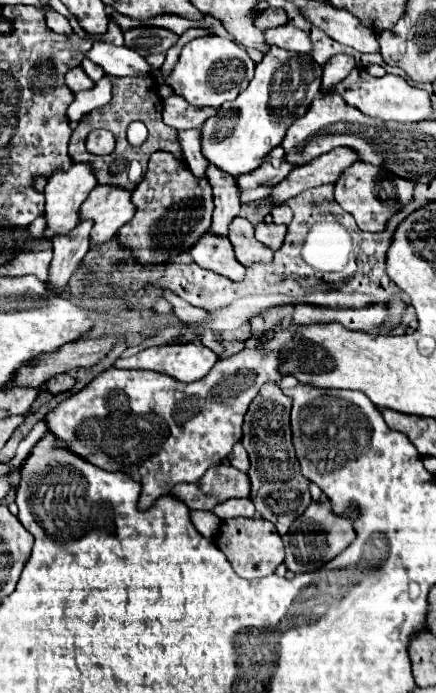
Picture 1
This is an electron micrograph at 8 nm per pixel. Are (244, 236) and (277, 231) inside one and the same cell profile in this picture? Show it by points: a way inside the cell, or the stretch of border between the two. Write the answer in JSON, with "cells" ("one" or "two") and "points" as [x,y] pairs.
{"cells":"two","points":[[255,227],[256,239],[258,239],[260,243],[263,243],[267,248],[269,248],[269,250],[272,250],[273,252]]}

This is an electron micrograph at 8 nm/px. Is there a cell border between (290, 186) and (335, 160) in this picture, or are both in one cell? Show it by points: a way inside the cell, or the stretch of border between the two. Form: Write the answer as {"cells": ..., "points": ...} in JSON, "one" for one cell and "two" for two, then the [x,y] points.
{"cells":"one","points":[[309,180]]}

